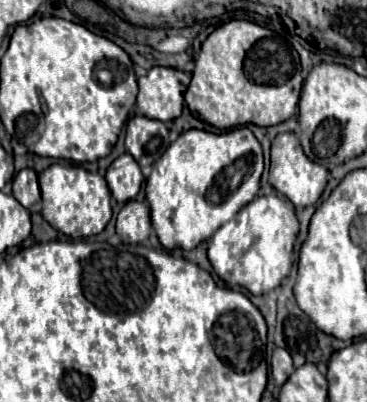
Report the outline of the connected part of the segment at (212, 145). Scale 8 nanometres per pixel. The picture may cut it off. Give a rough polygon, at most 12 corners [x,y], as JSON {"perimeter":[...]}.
{"perimeter":[[247,126],[187,130],[145,184],[165,248],[193,250],[259,192]]}

